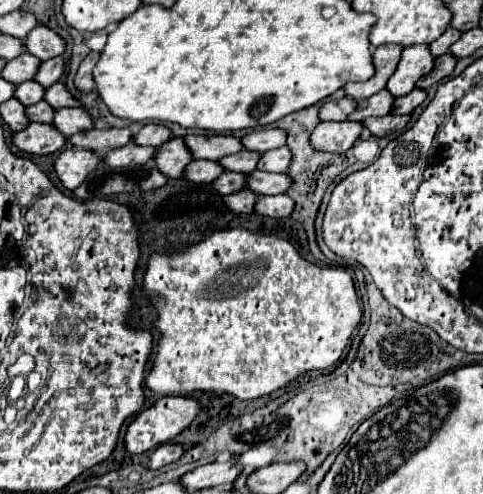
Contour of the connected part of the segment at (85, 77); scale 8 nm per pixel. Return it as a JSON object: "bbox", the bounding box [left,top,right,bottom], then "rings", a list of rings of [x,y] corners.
{"bbox":[75,53,99,93],"rings":[[[89,53],[83,59],[83,63],[79,65],[77,75],[75,75],[75,87],[77,87],[77,91],[81,91],[81,93],[91,93],[93,91],[91,71],[93,71],[93,67],[95,67],[97,61],[99,61],[99,53]]]}

